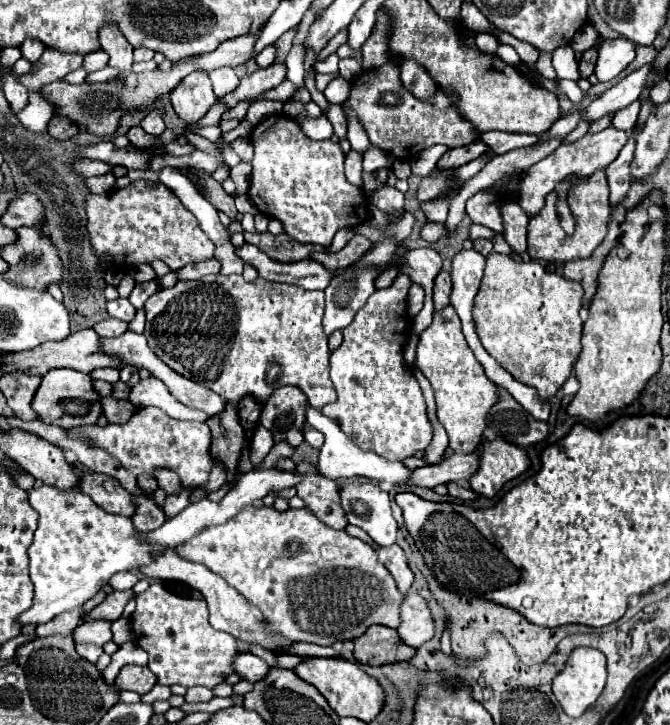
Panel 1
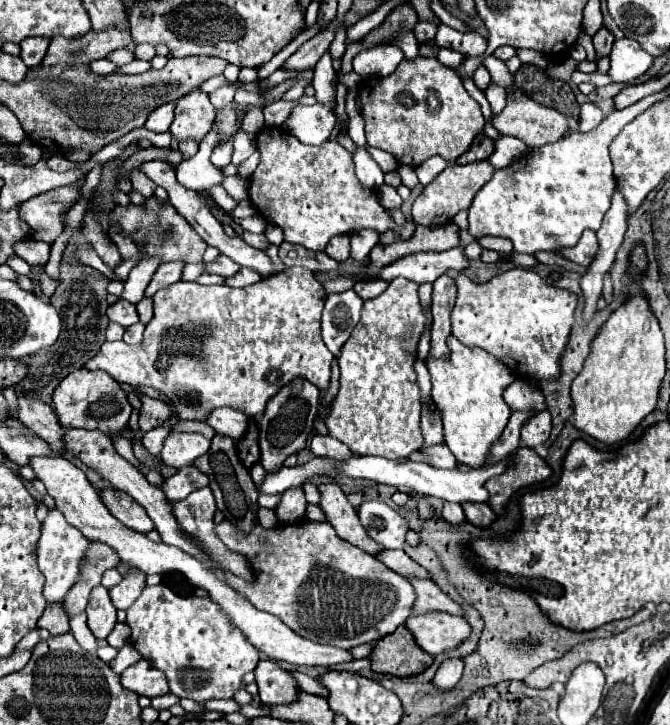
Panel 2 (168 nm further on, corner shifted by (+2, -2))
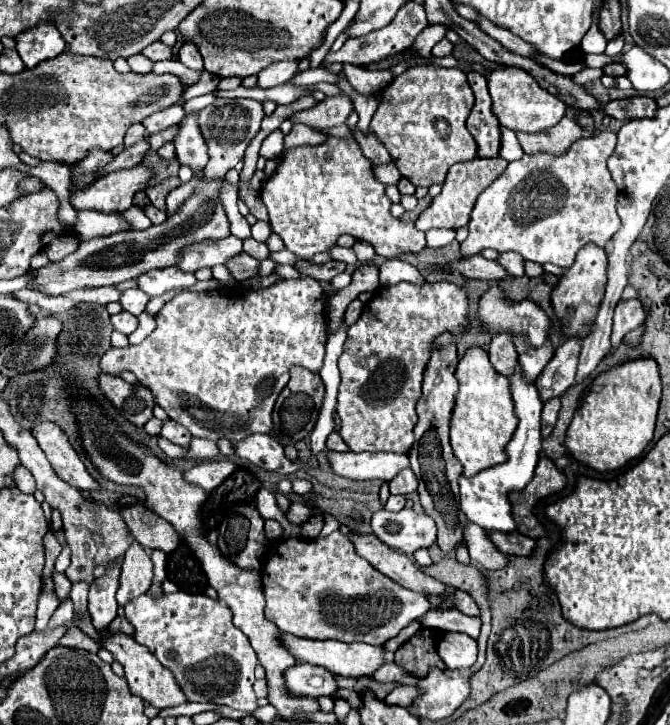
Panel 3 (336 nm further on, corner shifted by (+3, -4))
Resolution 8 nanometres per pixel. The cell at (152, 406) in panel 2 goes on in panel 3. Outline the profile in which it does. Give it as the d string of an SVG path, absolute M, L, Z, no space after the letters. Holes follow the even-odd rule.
M173 419L163 421L161 437L163 437L163 439L169 439L171 443L177 443L177 445L189 445L189 441L191 441L187 429L185 429L183 425L177 425Z

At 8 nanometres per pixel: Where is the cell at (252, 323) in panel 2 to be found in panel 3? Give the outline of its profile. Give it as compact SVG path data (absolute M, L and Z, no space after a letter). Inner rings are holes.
M299 277L299 279L285 279L285 281L277 281L271 287L265 289L251 289L251 287L233 287L233 289L219 289L219 291L183 291L177 293L171 301L167 301L161 311L155 315L155 331L139 345L127 345L123 349L115 349L111 347L99 361L99 367L103 373L109 375L121 375L123 371L131 371L137 375L139 383L143 387L147 387L153 395L155 401L167 411L167 415L181 423L185 429L189 429L189 433L193 437L203 437L203 439L211 439L217 441L221 437L229 439L229 441L237 441L237 437L245 437L245 433L269 433L271 429L271 411L275 405L275 399L279 397L279 393L283 391L283 387L289 381L289 369L291 365L299 365L309 369L311 373L319 373L323 367L323 359L325 359L325 347L327 341L327 317L326 306L328 296L325 294L321 283L313 277Z

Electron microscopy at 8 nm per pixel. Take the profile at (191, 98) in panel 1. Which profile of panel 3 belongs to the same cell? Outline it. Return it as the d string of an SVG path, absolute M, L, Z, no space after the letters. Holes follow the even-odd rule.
M199 111L185 113L185 117L177 129L177 135L173 139L173 145L175 145L175 155L177 155L179 163L189 165L193 171L203 171L203 167L209 161L209 155L207 155L207 143L201 137L197 113Z

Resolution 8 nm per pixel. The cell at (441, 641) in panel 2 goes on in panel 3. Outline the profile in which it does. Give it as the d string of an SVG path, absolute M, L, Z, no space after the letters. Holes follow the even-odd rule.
M443 631L437 637L437 653L447 665L447 669L471 667L477 659L477 643L473 637L467 637L465 633Z

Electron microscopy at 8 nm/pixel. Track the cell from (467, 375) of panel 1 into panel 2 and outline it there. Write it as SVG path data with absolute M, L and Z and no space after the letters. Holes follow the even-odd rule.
M454 335L448 339L448 359L428 359L428 371L432 375L432 399L442 411L446 445L454 453L456 461L472 469L484 467L490 457L490 447L502 435L512 409L502 397L502 391L516 379L514 373L490 353L474 347L466 347Z

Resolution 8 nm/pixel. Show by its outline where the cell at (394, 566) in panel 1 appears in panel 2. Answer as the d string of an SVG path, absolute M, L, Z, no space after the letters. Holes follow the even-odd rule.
M410 579L410 583L416 589L416 603L412 607L414 615L424 615L430 611L444 611L458 617L466 615L466 611L456 601L452 601L436 583L428 579Z

